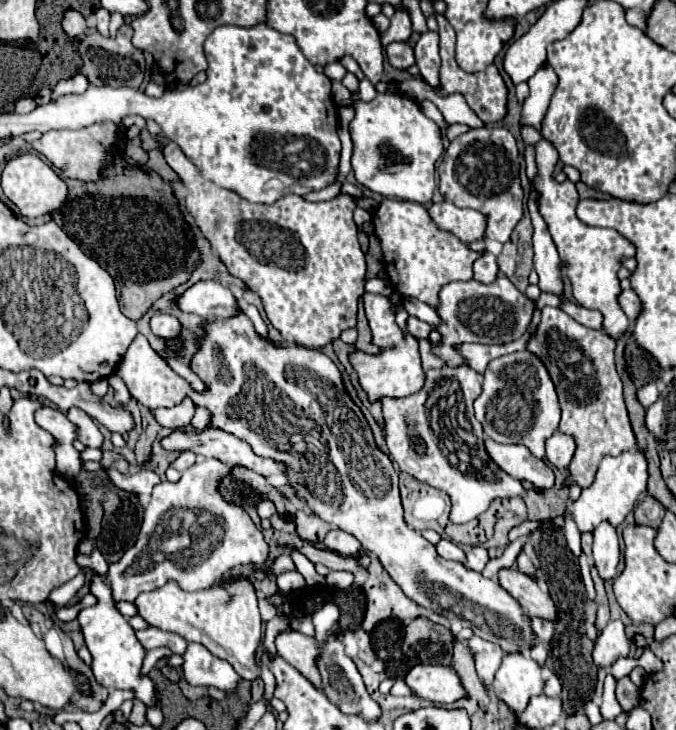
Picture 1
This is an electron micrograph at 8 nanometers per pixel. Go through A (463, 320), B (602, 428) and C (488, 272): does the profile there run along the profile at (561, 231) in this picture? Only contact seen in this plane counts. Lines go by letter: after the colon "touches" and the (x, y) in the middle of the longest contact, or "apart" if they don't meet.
A: touches (595, 310)
B: touches (608, 334)
C: apart

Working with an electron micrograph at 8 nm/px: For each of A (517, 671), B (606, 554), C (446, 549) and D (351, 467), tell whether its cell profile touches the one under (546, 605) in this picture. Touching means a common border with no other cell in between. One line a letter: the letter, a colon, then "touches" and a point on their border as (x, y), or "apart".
A: apart
B: apart
C: apart
D: touches (513, 596)

